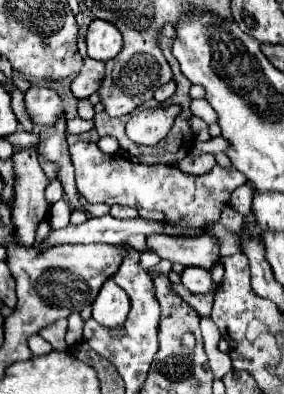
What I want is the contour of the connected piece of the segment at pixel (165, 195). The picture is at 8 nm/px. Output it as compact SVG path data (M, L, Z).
M76 142L68 146L72 166L76 168L76 186L78 192L92 204L120 204L130 208L146 208L162 212L168 224L184 224L190 228L204 230L220 220L224 206L230 204L230 194L234 188L246 182L244 174L236 168L214 166L208 174L184 174L174 166L164 164L136 164L124 156L108 156L104 154L96 142Z

